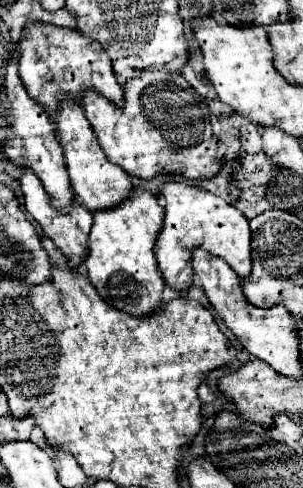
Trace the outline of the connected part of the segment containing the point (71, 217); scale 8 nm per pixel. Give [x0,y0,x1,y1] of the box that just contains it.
[19,169,93,267]

